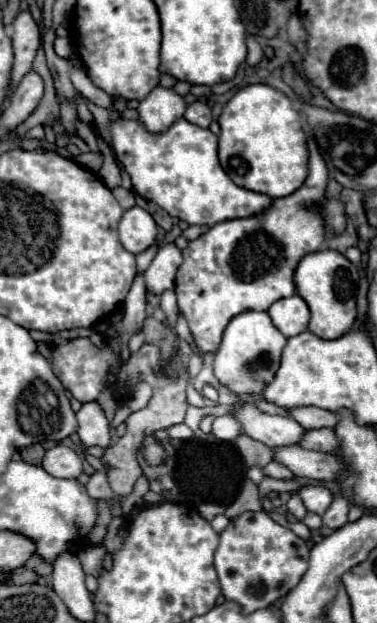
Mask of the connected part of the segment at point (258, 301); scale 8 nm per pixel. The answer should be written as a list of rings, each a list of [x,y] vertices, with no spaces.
[[[312,139],[308,141],[308,147],[310,173],[298,191],[288,197],[274,199],[272,207],[268,207],[262,215],[214,225],[208,233],[188,243],[184,249],[184,265],[176,273],[174,291],[178,307],[194,335],[196,347],[202,353],[216,351],[224,327],[240,311],[266,311],[274,301],[292,297],[296,293],[296,287],[292,287],[292,271],[296,269],[296,263],[308,255],[308,251],[318,251],[322,247],[324,227],[320,227],[320,219],[316,219],[304,203],[324,195],[328,169],[324,167],[324,159],[320,159]]]

